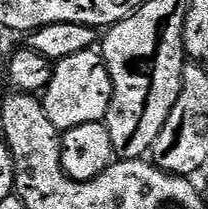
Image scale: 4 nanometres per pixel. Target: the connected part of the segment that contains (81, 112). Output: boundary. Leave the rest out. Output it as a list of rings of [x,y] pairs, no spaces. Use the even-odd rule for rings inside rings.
[[[92,49],[85,53],[73,53],[73,57],[58,60],[41,98],[49,121],[53,121],[53,125],[61,133],[77,125],[104,122],[107,110],[111,108],[111,74],[102,54]]]

